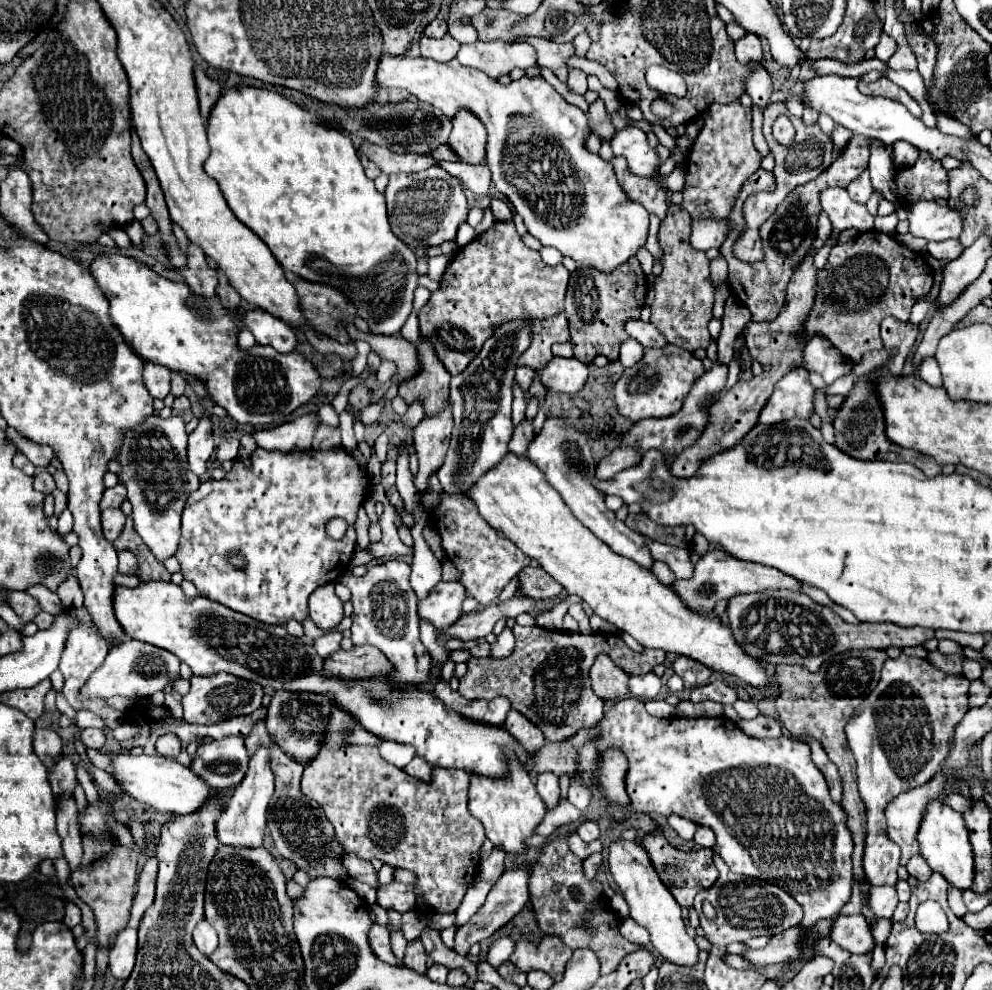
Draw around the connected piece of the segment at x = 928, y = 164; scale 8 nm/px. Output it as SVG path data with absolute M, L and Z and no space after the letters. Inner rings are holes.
M925 151L919 153L919 159L913 167L899 171L895 175L899 201L903 207L917 203L921 199L933 201L937 197L949 197L949 177L939 161L933 161Z

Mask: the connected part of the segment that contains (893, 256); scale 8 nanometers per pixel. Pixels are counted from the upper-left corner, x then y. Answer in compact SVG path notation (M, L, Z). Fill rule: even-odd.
M879 231L861 233L857 239L849 243L839 243L837 247L833 247L825 269L817 273L817 297L815 297L815 305L805 323L807 325L805 337L809 339L813 335L821 335L829 339L833 347L839 349L845 359L857 363L863 357L863 353L883 349L881 335L879 335L881 321L885 317L907 321L915 299L929 295L931 285L933 285L933 269L929 267L925 255L911 251L909 247L905 247L891 235L885 235Z

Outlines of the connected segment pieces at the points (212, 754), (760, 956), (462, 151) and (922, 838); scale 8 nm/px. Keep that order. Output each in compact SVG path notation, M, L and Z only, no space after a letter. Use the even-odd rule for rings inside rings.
M225 737L199 745L197 757L193 759L193 771L215 789L231 793L233 787L243 781L247 763L249 753L245 749L245 741L239 737Z
M791 927L779 935L773 935L767 947L763 949L747 949L741 953L743 959L753 963L755 967L765 967L771 963L785 963L785 961L795 961L799 955L799 939L801 939L801 929Z
M459 111L459 115L453 119L453 131L449 135L449 145L459 159L479 165L485 157L485 143L487 133L483 123L471 115L471 111Z
M933 799L927 805L927 811L921 819L919 831L917 831L917 841L919 841L919 853L921 857L929 863L929 867L937 873L941 873L951 885L969 889L975 869L973 869L973 851L969 843L969 833L965 829L965 821L961 813L953 811L949 805L939 803L939 799Z

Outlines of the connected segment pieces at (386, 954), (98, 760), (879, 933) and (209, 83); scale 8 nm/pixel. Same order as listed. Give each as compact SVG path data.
M373 923L371 925L371 931L369 931L369 943L371 943L371 949L375 951L375 955L389 963L389 965L397 965L399 961L395 959L393 951L391 951L391 945L389 945L389 931L385 925L377 925Z
M87 748L86 753L93 765L109 774L113 774L112 762L107 755L104 755L102 752L91 748Z
M877 919L875 925L871 927L871 933L873 933L873 939L879 947L883 947L883 943L887 941L887 935L891 931L891 921L889 919Z
M195 69L195 81L197 81L197 93L199 93L199 105L201 105L201 115L203 119L207 121L209 119L209 113L211 113L211 107L219 101L219 95L221 95L221 87L217 81L209 79L203 69Z

